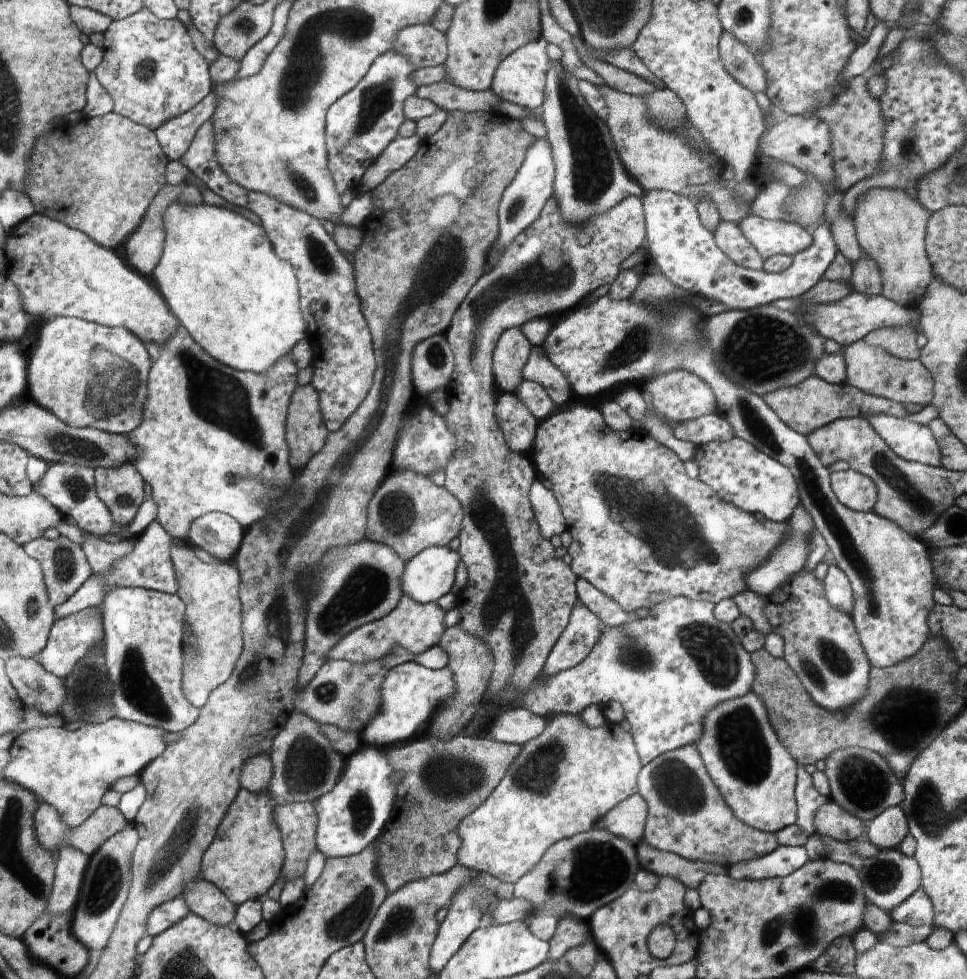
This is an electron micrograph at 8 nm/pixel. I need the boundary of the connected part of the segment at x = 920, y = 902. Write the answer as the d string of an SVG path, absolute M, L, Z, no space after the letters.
M922 887L916 889L914 894L911 894L901 905L889 913L897 923L908 923L913 927L934 926L934 907Z

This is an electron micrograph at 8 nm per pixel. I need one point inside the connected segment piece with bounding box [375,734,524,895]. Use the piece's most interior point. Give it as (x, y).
(442, 782)

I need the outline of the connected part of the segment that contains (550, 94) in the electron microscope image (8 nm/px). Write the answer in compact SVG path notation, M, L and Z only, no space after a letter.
M561 59L549 62L545 78L545 93L540 114L552 147L555 177L554 196L562 216L571 225L581 227L594 215L609 212L630 195L642 198L639 184L634 184L616 154L616 144L604 120L585 101L580 82L562 66Z

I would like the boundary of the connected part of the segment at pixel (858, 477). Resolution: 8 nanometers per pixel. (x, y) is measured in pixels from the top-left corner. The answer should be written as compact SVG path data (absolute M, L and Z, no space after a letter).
M852 469L831 472L831 489L844 506L855 511L872 511L878 500L874 481Z

